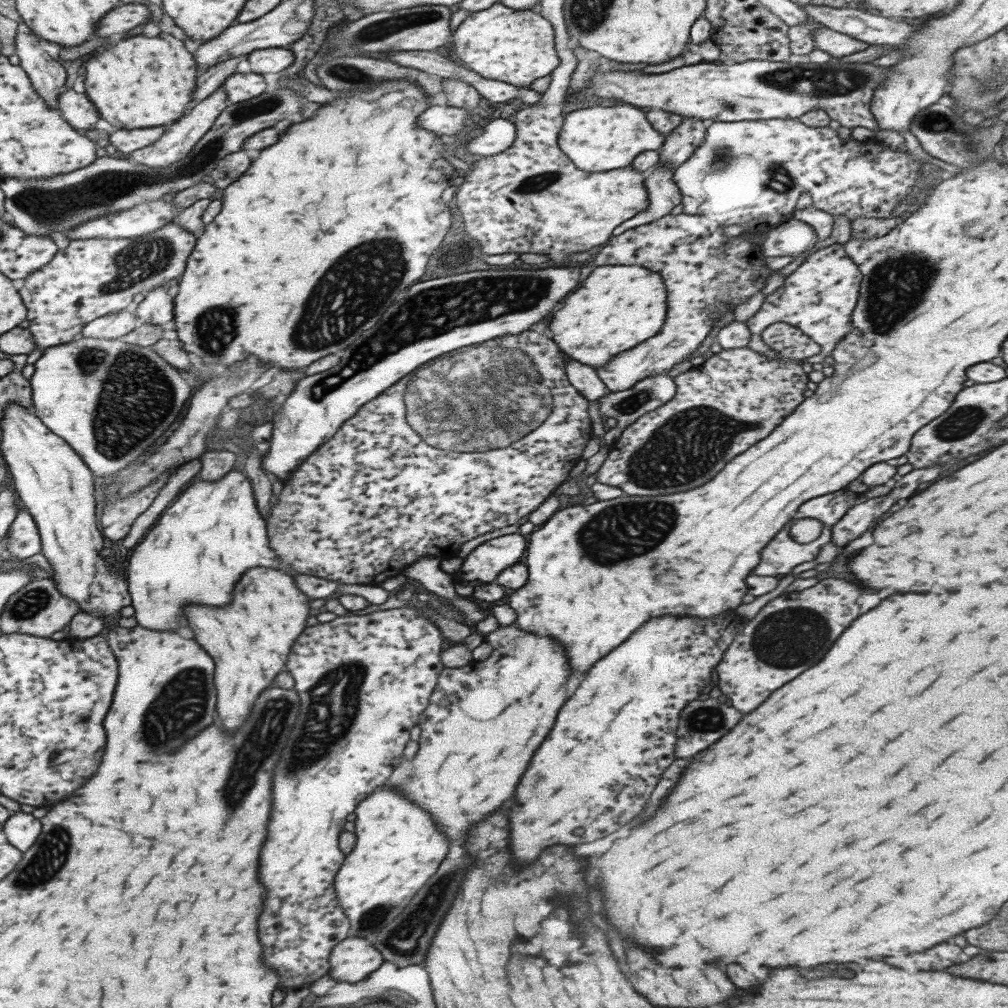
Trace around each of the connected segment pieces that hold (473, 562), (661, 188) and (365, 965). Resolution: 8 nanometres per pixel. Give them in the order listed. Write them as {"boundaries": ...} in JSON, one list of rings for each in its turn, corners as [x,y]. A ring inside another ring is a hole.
{"boundaries":[[[[505,534],[491,538],[477,548],[473,548],[465,558],[461,558],[461,566],[457,572],[451,574],[453,582],[493,582],[501,570],[507,566],[513,566],[519,556],[525,550],[523,536],[517,534]]],[[[655,166],[651,168],[647,174],[645,174],[645,196],[647,196],[647,208],[639,214],[635,214],[633,218],[629,218],[627,222],[621,222],[611,234],[613,236],[619,236],[627,230],[633,230],[637,226],[645,226],[645,224],[651,224],[663,216],[667,216],[675,206],[679,206],[681,202],[681,196],[679,196],[679,190],[675,186],[675,182],[671,180],[671,172],[669,168],[663,168],[663,166]]],[[[347,936],[329,954],[329,970],[325,976],[339,982],[361,982],[383,964],[381,954],[371,946],[371,940]]]]}

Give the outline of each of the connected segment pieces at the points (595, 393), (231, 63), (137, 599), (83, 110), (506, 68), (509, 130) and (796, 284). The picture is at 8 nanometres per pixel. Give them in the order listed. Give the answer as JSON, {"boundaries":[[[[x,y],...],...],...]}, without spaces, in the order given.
{"boundaries":[[[[569,360],[565,364],[565,374],[567,380],[573,388],[577,388],[579,394],[583,394],[583,398],[587,400],[599,400],[607,394],[607,386],[601,382],[601,378],[597,376],[597,372],[589,366],[579,366],[573,360]]],[[[241,54],[241,56],[235,56],[235,58],[229,58],[229,60],[223,60],[219,64],[213,64],[209,66],[203,76],[197,78],[197,84],[195,84],[195,92],[193,92],[193,98],[191,98],[191,108],[201,104],[203,100],[207,100],[231,74],[235,74],[237,70],[237,64],[241,60],[245,60],[247,54]]],[[[227,472],[221,480],[209,482],[189,482],[183,492],[175,498],[175,502],[163,510],[155,526],[143,536],[143,540],[133,548],[133,556],[129,558],[127,586],[131,594],[131,606],[135,610],[135,620],[141,630],[153,632],[183,632],[183,608],[189,604],[203,606],[227,606],[231,602],[231,592],[241,574],[249,568],[273,568],[289,574],[291,578],[299,576],[291,566],[287,566],[275,550],[269,546],[267,524],[259,514],[253,488],[249,478],[243,472]]],[[[63,88],[63,92],[55,98],[57,98],[57,110],[59,110],[61,118],[65,122],[69,122],[75,130],[87,132],[93,128],[99,114],[95,112],[97,108],[83,94],[77,94],[73,90]]],[[[499,2],[489,10],[469,14],[453,32],[449,50],[453,60],[461,62],[463,68],[487,80],[491,78],[527,88],[537,78],[551,74],[561,62],[555,50],[555,32],[547,18],[537,10],[511,10]]],[[[495,118],[483,128],[483,134],[471,138],[465,144],[465,152],[469,156],[481,156],[481,158],[495,156],[499,152],[505,152],[511,146],[513,138],[515,138],[515,124]]],[[[833,244],[827,246],[823,250],[817,250],[815,254],[807,256],[793,274],[789,274],[783,284],[773,290],[761,304],[761,308],[745,322],[751,338],[747,348],[765,354],[765,356],[775,356],[773,350],[767,348],[767,344],[763,342],[763,330],[767,326],[773,326],[777,322],[785,322],[791,324],[795,328],[799,328],[805,336],[809,336],[817,346],[821,346],[821,352],[817,356],[811,356],[803,362],[815,364],[825,358],[831,356],[831,350],[835,348],[835,344],[851,330],[851,310],[859,298],[859,288],[861,288],[861,272],[857,270],[855,262],[847,256],[845,248],[841,244]]]]}

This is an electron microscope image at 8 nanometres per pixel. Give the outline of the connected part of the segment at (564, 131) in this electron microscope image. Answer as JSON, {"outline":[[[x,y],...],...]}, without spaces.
{"outline":[[[615,104],[609,108],[595,106],[569,112],[557,134],[555,146],[583,174],[601,174],[607,170],[629,168],[637,154],[645,154],[645,150],[657,152],[663,140],[665,136],[653,130],[653,126],[647,122],[645,114],[639,108],[631,104]]]}

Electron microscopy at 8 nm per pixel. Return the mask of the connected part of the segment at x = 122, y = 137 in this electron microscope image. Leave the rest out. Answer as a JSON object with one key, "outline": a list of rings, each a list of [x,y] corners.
{"outline":[[[157,126],[157,128],[145,128],[145,130],[115,130],[109,136],[111,146],[119,154],[133,154],[137,150],[143,150],[151,144],[155,144],[159,138],[163,138],[163,132],[167,132],[167,126]]]}

